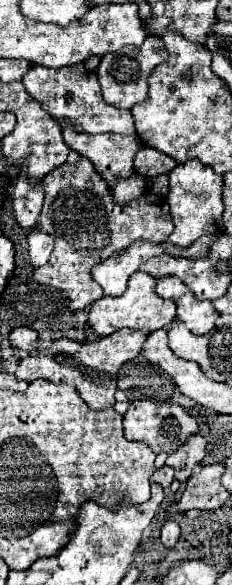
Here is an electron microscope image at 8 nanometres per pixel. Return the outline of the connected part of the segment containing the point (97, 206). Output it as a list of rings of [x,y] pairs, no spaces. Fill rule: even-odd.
[[[77,157],[75,163],[63,163],[43,179],[45,203],[39,215],[39,227],[55,237],[55,249],[45,267],[33,271],[35,283],[59,289],[71,301],[71,311],[83,311],[87,305],[103,297],[101,287],[93,281],[91,269],[109,259],[109,255],[127,251],[137,239],[165,243],[173,233],[173,219],[167,199],[145,193],[125,205],[113,201],[107,181],[95,171],[89,159]]]

